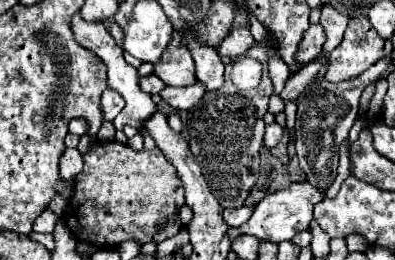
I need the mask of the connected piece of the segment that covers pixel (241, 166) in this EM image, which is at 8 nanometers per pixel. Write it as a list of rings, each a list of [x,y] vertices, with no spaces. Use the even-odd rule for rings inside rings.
[[[255,43],[249,51],[253,59],[263,63],[263,77],[257,89],[253,91],[205,91],[203,99],[187,111],[185,129],[189,133],[189,149],[201,165],[203,177],[211,187],[211,193],[223,207],[241,207],[257,183],[261,173],[259,167],[259,147],[263,143],[265,123],[263,115],[267,111],[269,95],[273,85],[267,75],[267,45]]]

